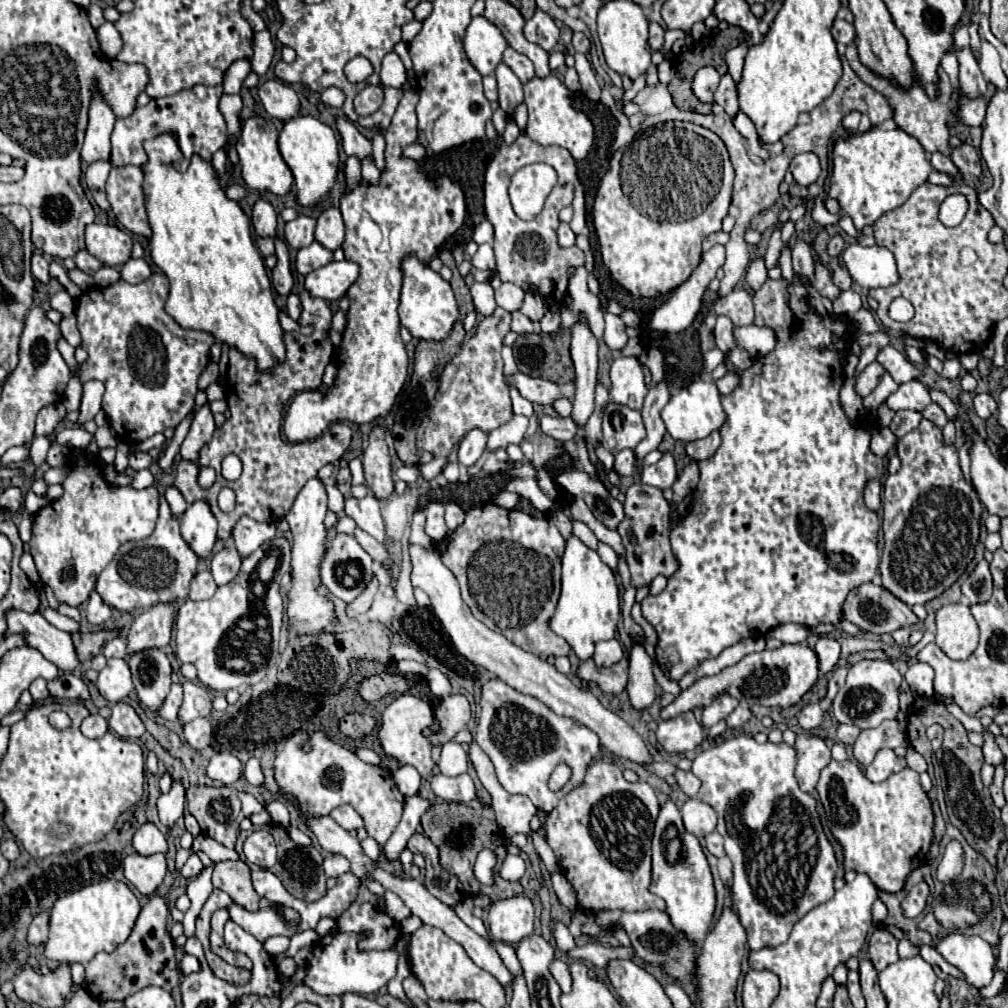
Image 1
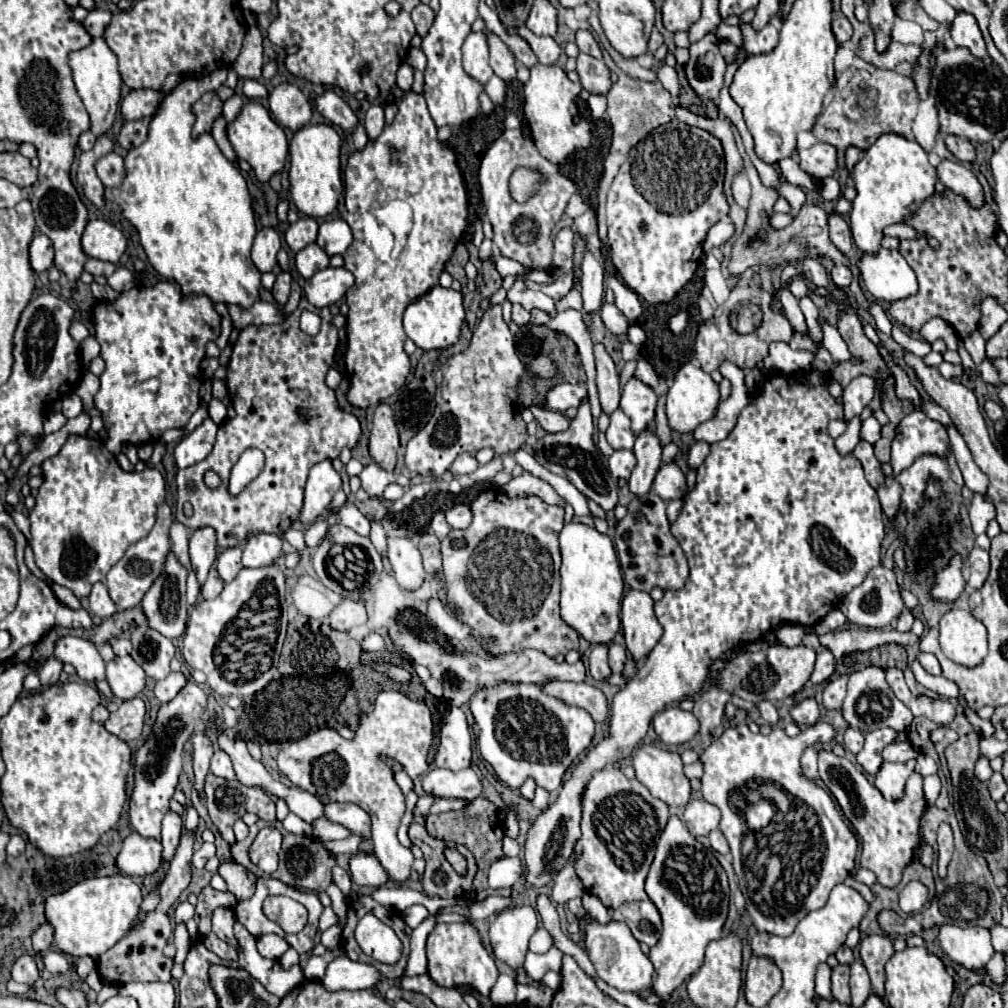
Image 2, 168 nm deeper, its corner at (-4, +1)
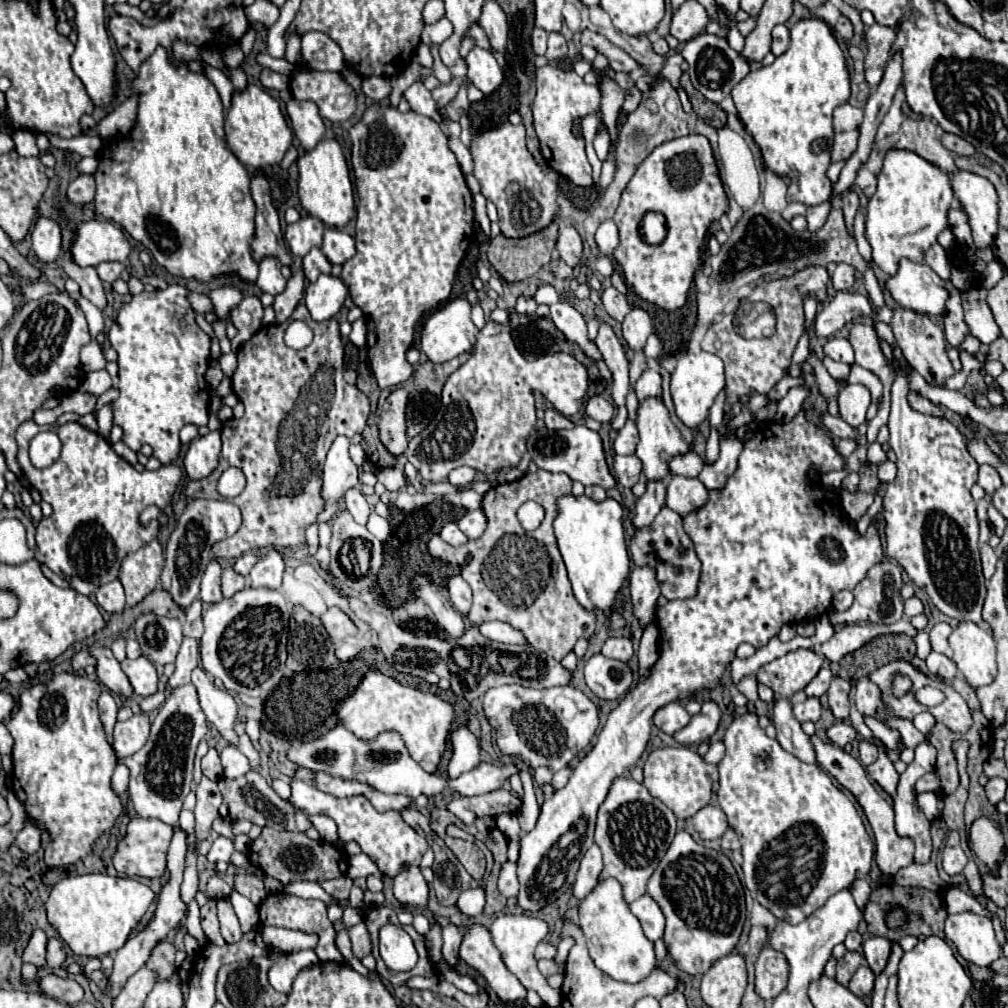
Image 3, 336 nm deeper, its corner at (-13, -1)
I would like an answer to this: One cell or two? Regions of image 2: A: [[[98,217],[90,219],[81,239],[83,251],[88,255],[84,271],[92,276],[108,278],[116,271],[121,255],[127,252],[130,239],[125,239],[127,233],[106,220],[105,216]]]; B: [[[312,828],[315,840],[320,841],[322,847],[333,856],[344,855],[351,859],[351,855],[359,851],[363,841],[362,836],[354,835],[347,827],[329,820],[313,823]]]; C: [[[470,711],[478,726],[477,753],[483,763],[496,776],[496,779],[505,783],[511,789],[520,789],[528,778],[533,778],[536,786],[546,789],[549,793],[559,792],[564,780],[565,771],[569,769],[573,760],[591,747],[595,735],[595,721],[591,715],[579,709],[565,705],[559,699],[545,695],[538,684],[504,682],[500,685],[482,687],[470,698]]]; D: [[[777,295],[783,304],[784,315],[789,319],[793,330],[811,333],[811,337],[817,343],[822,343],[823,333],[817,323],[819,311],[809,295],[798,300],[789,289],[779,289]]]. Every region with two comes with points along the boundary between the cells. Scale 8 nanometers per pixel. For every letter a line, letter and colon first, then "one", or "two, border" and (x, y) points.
A: two, border (88, 257), (92, 256), (113, 262), (116, 265)
B: two, border (353, 834), (343, 839), (337, 838), (320, 842)
C: one
D: two, border (799, 300), (798, 305), (807, 331)

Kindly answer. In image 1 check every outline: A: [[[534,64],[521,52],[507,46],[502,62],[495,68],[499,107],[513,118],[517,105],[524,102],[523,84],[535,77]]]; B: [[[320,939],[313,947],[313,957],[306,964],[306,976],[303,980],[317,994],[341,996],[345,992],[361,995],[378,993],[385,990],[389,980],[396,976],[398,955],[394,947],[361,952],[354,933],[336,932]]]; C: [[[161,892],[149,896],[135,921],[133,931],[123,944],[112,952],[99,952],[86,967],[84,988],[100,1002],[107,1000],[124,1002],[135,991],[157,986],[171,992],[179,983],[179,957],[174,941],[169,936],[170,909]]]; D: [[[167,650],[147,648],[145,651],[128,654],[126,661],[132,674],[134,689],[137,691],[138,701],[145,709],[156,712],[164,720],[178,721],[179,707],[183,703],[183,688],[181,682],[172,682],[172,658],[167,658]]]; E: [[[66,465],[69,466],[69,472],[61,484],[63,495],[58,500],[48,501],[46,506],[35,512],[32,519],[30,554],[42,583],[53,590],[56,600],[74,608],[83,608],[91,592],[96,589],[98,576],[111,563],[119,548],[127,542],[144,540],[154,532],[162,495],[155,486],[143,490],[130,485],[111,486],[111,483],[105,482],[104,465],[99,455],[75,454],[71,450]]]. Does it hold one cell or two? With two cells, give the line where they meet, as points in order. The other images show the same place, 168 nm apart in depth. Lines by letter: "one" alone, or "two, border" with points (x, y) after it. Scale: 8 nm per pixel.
A: two, border (502, 62), (513, 73), (522, 84)
B: one
C: one
D: two, border (172, 682), (164, 697), (157, 712)
E: one

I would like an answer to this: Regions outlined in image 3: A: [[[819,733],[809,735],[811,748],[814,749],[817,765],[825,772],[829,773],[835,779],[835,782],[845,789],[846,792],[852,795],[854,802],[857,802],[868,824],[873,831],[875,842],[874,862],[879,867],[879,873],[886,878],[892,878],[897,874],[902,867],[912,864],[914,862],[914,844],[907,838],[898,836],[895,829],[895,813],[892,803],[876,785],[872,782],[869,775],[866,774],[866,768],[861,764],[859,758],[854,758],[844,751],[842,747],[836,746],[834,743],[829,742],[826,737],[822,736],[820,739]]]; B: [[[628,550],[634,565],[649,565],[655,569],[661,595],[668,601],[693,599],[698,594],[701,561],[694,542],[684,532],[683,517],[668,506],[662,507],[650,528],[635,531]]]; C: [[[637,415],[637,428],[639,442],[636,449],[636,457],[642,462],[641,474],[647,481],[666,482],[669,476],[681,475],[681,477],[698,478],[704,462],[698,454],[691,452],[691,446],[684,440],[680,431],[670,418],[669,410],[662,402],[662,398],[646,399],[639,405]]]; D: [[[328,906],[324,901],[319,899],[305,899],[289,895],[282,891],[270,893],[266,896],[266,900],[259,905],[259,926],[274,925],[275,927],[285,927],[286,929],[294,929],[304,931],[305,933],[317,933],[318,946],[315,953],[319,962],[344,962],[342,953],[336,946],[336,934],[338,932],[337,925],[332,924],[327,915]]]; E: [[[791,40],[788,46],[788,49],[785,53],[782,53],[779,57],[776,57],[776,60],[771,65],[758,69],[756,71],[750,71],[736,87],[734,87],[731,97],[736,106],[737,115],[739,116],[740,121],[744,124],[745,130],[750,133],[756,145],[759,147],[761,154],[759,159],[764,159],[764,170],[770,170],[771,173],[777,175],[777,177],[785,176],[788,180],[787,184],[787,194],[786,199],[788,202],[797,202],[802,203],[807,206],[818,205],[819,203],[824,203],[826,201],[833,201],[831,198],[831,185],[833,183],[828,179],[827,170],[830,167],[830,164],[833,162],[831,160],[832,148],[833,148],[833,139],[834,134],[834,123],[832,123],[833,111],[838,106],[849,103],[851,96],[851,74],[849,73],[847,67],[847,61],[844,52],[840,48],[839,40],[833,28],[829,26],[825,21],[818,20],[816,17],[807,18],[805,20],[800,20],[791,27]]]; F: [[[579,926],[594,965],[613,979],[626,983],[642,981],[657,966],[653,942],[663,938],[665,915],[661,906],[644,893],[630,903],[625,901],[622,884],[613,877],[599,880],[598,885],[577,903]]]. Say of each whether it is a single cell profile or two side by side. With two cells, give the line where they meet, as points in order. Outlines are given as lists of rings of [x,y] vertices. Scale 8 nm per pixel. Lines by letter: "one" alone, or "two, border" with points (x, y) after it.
A: one
B: one
C: two, border (690, 452), (677, 454), (669, 462), (670, 475)
D: one
E: one
F: two, border (629, 903), (629, 910), (641, 924), (645, 936), (652, 942)

